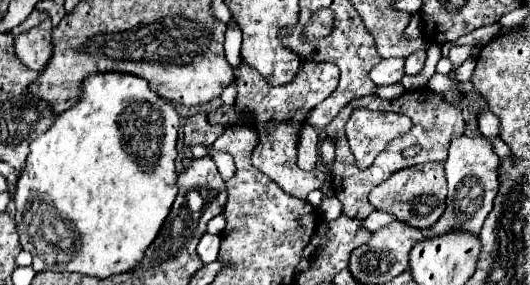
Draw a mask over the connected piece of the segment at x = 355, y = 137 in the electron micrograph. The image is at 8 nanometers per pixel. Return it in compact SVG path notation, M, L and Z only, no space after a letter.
M355 109L349 118L349 146L359 168L369 168L375 156L397 136L411 130L409 116Z

